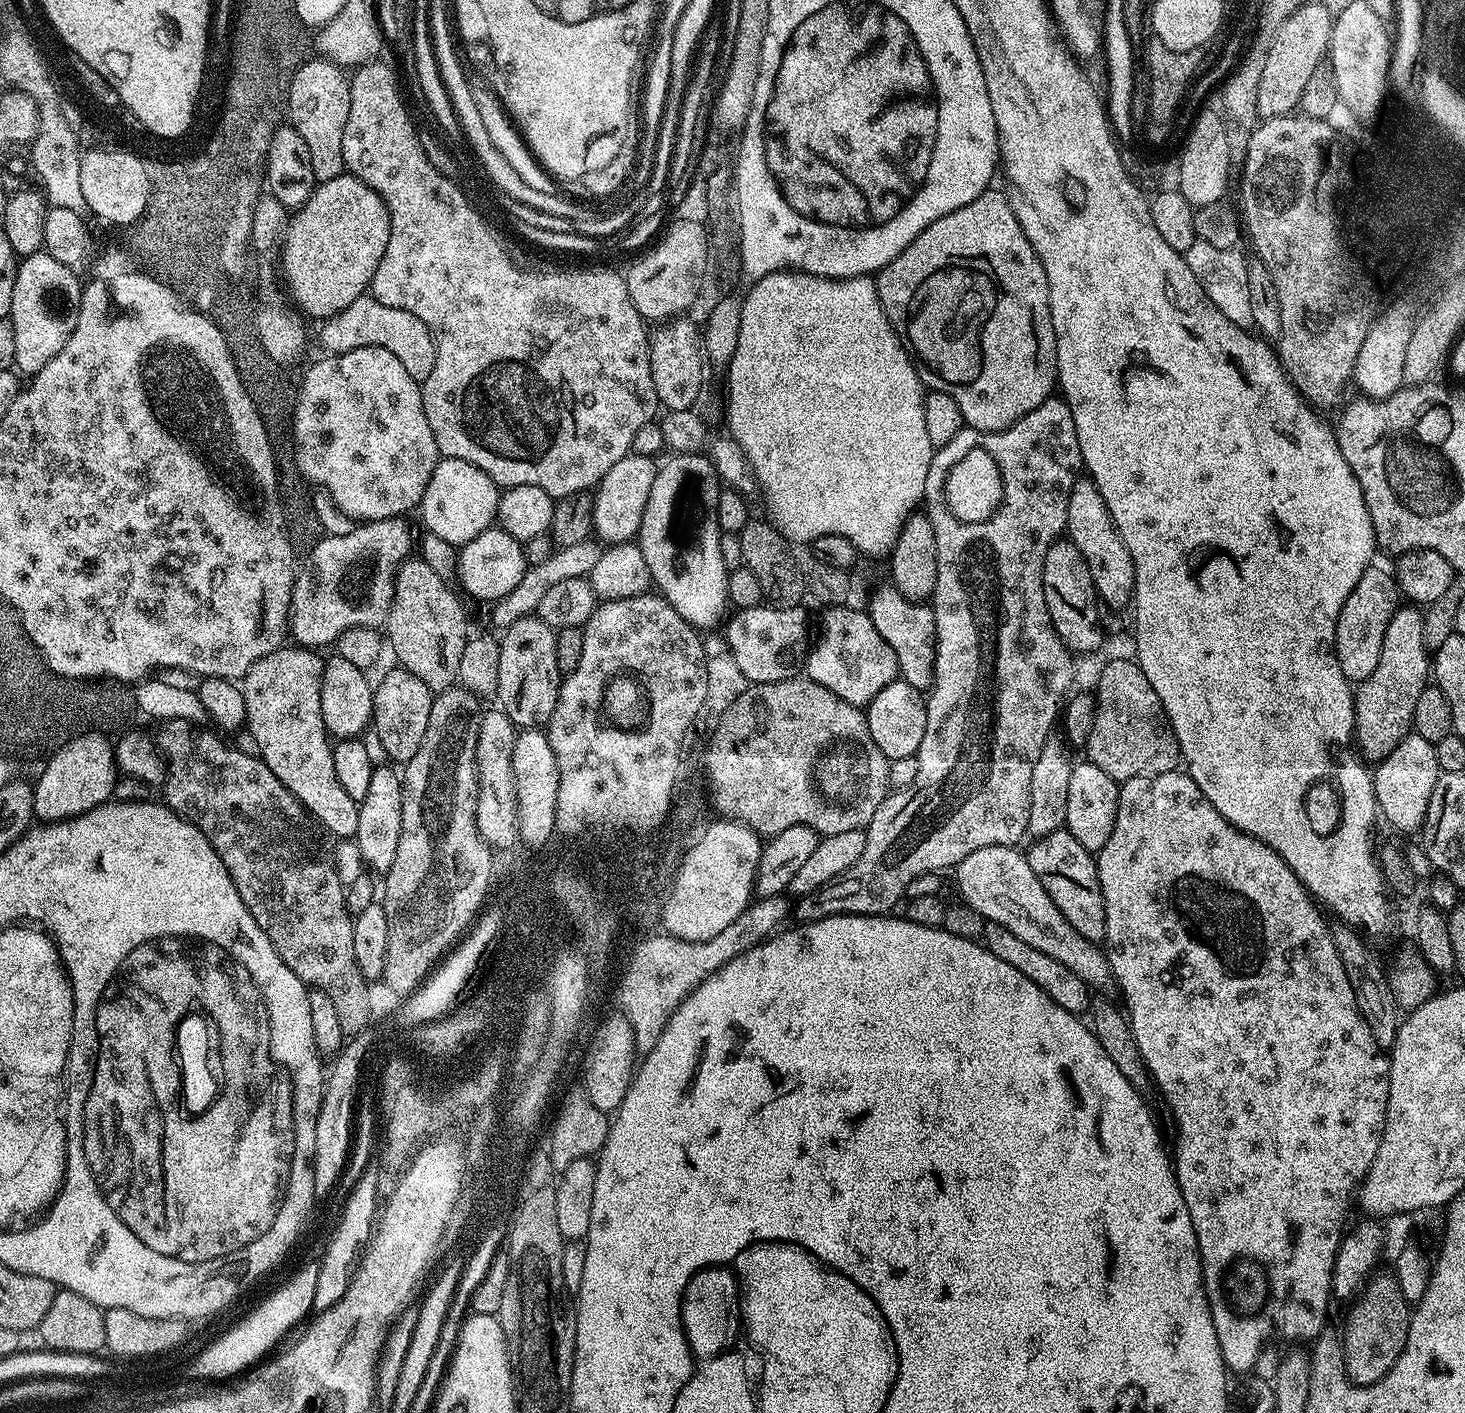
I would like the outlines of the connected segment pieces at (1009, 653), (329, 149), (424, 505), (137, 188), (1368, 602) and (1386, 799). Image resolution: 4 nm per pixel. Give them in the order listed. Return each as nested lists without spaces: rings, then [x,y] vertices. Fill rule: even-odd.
[[[1049,398],[1044,400],[1042,406],[1030,410],[1030,414],[1026,414],[1019,422],[1017,422],[1017,424],[1011,424],[1010,427],[1004,429],[1003,432],[980,432],[977,428],[969,428],[965,426],[965,428],[961,430],[953,440],[946,442],[946,446],[935,449],[932,461],[930,462],[930,474],[926,474],[926,490],[924,491],[922,504],[925,509],[928,507],[928,509],[926,509],[926,515],[929,522],[934,526],[934,542],[938,542],[938,558],[936,559],[938,562],[938,582],[934,586],[932,599],[930,601],[932,612],[936,615],[936,659],[934,679],[931,683],[930,691],[926,696],[926,703],[928,705],[928,709],[926,710],[926,734],[922,734],[922,746],[918,746],[915,755],[916,761],[918,762],[918,774],[914,774],[912,787],[893,791],[884,799],[882,806],[878,806],[874,818],[868,823],[866,829],[866,850],[862,850],[862,858],[858,858],[858,862],[854,862],[854,866],[850,866],[850,870],[846,870],[840,879],[833,880],[826,888],[821,888],[818,895],[811,902],[804,898],[795,901],[794,916],[797,916],[797,921],[807,922],[810,920],[821,920],[827,916],[879,916],[881,914],[891,913],[893,909],[895,909],[892,907],[894,907],[896,903],[898,903],[897,905],[901,903],[900,895],[903,897],[905,893],[907,893],[908,887],[916,876],[926,875],[928,873],[940,874],[943,873],[943,868],[948,868],[948,870],[955,869],[957,864],[964,861],[966,854],[974,854],[974,850],[982,850],[982,846],[1016,846],[1021,843],[1019,840],[1022,839],[1023,836],[1026,836],[1026,833],[1028,832],[1028,823],[1030,822],[1030,774],[1034,774],[1034,762],[1038,762],[1038,754],[1042,754],[1042,746],[1048,741],[1048,737],[1053,735],[1054,728],[1052,728],[1052,726],[1055,722],[1057,725],[1058,717],[1062,712],[1062,705],[1065,703],[1066,697],[1069,695],[1068,687],[1072,684],[1072,659],[1074,659],[1073,653],[1066,645],[1064,645],[1062,638],[1056,633],[1056,628],[1052,625],[1050,610],[1046,606],[1046,594],[1044,593],[1044,583],[1042,582],[1042,570],[1044,569],[1044,563],[1046,562],[1046,550],[1054,541],[1061,539],[1061,537],[1065,535],[1068,527],[1068,499],[1070,498],[1070,490],[1078,478],[1079,472],[1076,471],[1081,471],[1081,468],[1082,461],[1080,459],[1080,447],[1078,446],[1078,434],[1074,430],[1072,411],[1070,410],[1070,406],[1064,403],[1063,399],[1060,398]],[[972,446],[984,446],[984,448],[988,448],[988,450],[994,454],[996,460],[1000,460],[1000,496],[1002,496],[1002,500],[1000,500],[1000,512],[998,512],[998,516],[996,516],[992,522],[988,522],[988,514],[982,516],[982,518],[978,518],[978,520],[954,520],[954,518],[952,518],[952,510],[954,510],[954,508],[948,508],[948,494],[942,494],[942,482],[944,482],[944,478],[946,478],[946,476],[944,476],[944,470],[950,470],[950,472],[952,472],[952,470],[954,470],[952,464],[954,464],[958,458],[962,458],[962,454],[964,454],[968,448],[972,448]]]
[[[323,60],[304,68],[296,77],[292,89],[292,110],[296,118],[298,134],[310,150],[310,162],[314,166],[317,181],[333,180],[345,175],[342,158],[342,134],[346,134],[346,118],[350,118],[350,80],[339,64]]]
[[[441,459],[424,491],[418,512],[424,515],[424,528],[457,546],[470,543],[478,534],[493,527],[501,489],[485,472],[465,460]]]
[[[90,149],[81,155],[80,165],[82,198],[86,198],[88,212],[108,224],[135,224],[146,210],[148,196],[151,194],[146,170],[139,158],[130,152],[112,153]]]
[[[1370,566],[1358,578],[1358,586],[1346,598],[1346,606],[1342,606],[1342,614],[1338,614],[1336,627],[1336,657],[1338,666],[1342,666],[1342,674],[1350,682],[1359,682],[1374,674],[1374,666],[1378,666],[1378,658],[1382,655],[1382,638],[1386,638],[1386,626],[1390,626],[1390,618],[1402,597],[1396,587],[1396,578],[1391,571]]]
[[[1409,734],[1390,750],[1390,754],[1379,761],[1374,768],[1376,785],[1376,807],[1400,832],[1419,833],[1424,827],[1426,810],[1430,806],[1430,794],[1434,794],[1434,782],[1440,777],[1440,767],[1436,757],[1436,745],[1426,742],[1426,738]]]

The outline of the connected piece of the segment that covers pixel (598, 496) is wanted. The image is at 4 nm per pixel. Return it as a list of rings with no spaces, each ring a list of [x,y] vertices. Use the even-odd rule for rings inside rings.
[[[635,454],[624,456],[622,462],[614,462],[614,466],[606,470],[594,492],[594,522],[592,523],[595,535],[605,545],[631,541],[639,533],[642,514],[646,508],[646,498],[650,498],[650,486],[654,486],[657,471],[658,464],[653,457]]]

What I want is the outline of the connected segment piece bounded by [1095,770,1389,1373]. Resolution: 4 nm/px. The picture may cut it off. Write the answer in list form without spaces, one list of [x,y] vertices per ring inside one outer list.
[[[1183,771],[1167,772],[1161,776],[1147,776],[1146,778],[1130,778],[1120,784],[1120,801],[1118,802],[1118,814],[1114,822],[1114,830],[1110,834],[1110,842],[1102,846],[1102,850],[1095,857],[1098,878],[1102,886],[1102,898],[1106,910],[1106,930],[1104,931],[1103,943],[1106,945],[1106,955],[1112,967],[1112,979],[1115,987],[1120,987],[1124,1000],[1128,1003],[1126,1015],[1132,1026],[1132,1033],[1138,1042],[1138,1050],[1142,1050],[1142,1058],[1148,1067],[1148,1075],[1152,1077],[1155,1087],[1160,1087],[1176,1124],[1180,1127],[1180,1141],[1174,1148],[1174,1167],[1176,1170],[1176,1181],[1182,1190],[1182,1198],[1186,1198],[1186,1210],[1190,1210],[1190,1222],[1194,1226],[1196,1241],[1200,1247],[1200,1262],[1204,1265],[1204,1293],[1208,1295],[1208,1305],[1214,1318],[1214,1330],[1218,1334],[1218,1342],[1222,1350],[1222,1358],[1225,1365],[1233,1373],[1248,1372],[1252,1363],[1260,1356],[1260,1347],[1264,1339],[1271,1334],[1272,1328],[1277,1328],[1284,1336],[1290,1336],[1298,1340],[1311,1342],[1324,1331],[1328,1316],[1328,1299],[1333,1299],[1332,1271],[1336,1265],[1336,1251],[1340,1249],[1342,1231],[1340,1223],[1344,1220],[1344,1211],[1348,1208],[1348,1199],[1353,1199],[1358,1185],[1370,1170],[1374,1162],[1374,1154],[1378,1154],[1380,1139],[1384,1133],[1384,1123],[1388,1113],[1388,1061],[1385,1049],[1374,1042],[1374,1034],[1370,1034],[1370,1026],[1366,1018],[1358,1010],[1358,1002],[1354,1002],[1354,986],[1350,986],[1350,978],[1346,978],[1346,970],[1342,967],[1342,958],[1338,958],[1338,950],[1334,950],[1330,924],[1324,921],[1322,913],[1316,909],[1317,901],[1313,899],[1304,884],[1292,871],[1290,866],[1281,858],[1277,852],[1270,850],[1260,840],[1255,840],[1246,832],[1240,832],[1210,802],[1204,799],[1202,790],[1193,782],[1192,777]]]

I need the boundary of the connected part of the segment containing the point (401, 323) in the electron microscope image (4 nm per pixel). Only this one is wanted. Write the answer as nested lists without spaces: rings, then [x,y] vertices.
[[[365,294],[350,302],[346,310],[329,316],[319,325],[320,344],[325,348],[325,353],[332,356],[341,356],[350,350],[363,348],[381,348],[390,350],[402,366],[406,366],[406,374],[410,378],[423,381],[430,378],[430,370],[434,370],[436,347],[434,338],[422,322],[422,318],[414,318],[414,314],[406,314],[406,310],[394,310],[394,306],[382,306],[382,302],[375,300],[371,294]]]

